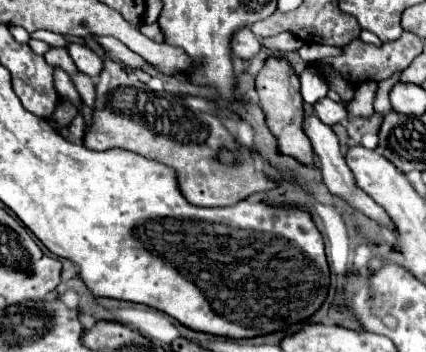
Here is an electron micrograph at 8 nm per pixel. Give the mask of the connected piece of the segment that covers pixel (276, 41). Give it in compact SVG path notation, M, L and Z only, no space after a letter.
M283 32L277 36L263 38L262 44L272 50L283 53L288 51L297 51L303 44L303 40L291 34Z

